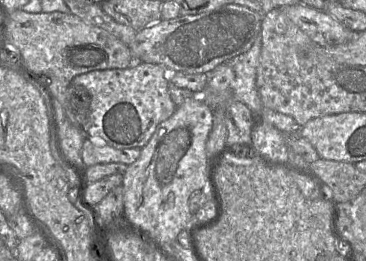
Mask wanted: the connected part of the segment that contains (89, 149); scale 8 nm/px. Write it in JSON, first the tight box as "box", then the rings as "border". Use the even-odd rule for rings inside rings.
{"box":[82,137,140,167],"border":[[[87,137],[82,146],[82,160],[86,167],[103,163],[130,165],[140,157],[140,154],[140,148],[117,149],[92,137]]]}

